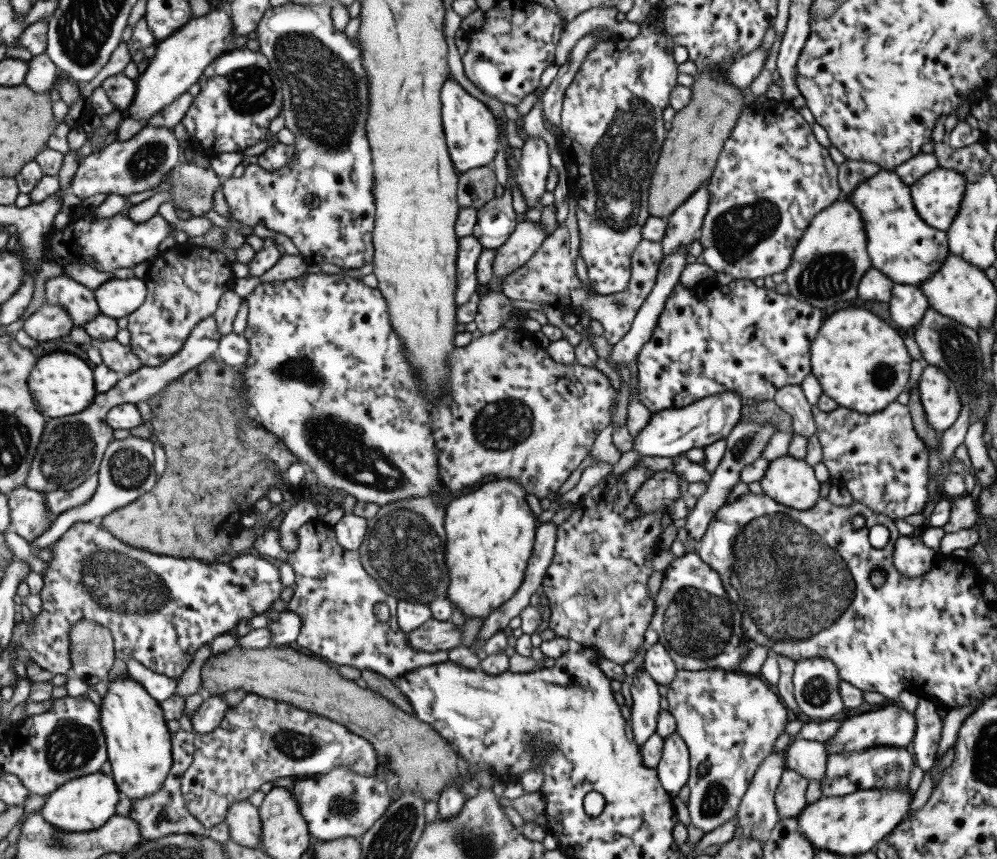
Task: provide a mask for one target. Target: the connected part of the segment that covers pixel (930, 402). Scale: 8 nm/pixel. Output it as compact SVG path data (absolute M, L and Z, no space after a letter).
M925 364L918 386L928 424L938 434L949 430L961 412L955 384L938 367Z

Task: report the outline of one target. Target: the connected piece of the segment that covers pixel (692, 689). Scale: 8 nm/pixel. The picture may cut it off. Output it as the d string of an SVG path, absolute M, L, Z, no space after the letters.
M721 669L678 670L666 690L667 711L677 724L675 732L689 748L690 797L686 804L691 826L706 834L737 816L756 769L769 754L776 753L774 742L793 715L758 675Z

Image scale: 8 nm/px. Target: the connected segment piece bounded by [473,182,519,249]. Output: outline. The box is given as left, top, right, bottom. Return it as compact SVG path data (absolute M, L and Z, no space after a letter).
M506 184L504 195L489 200L477 210L477 223L473 228L473 235L480 241L484 249L500 248L514 232L517 221L512 208L512 184Z

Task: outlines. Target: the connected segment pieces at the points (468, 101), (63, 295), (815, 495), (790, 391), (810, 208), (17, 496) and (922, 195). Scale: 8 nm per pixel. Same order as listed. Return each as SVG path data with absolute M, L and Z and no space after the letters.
M447 79L442 85L441 119L448 149L457 172L463 173L476 167L486 167L498 151L499 124L490 108L470 95L456 79Z
M67 274L48 278L45 287L46 302L63 306L75 326L84 327L100 312L94 288L74 281Z
M789 455L770 461L760 484L763 494L796 510L808 510L820 499L820 483L805 460Z
M801 385L783 386L776 392L773 400L782 411L792 416L792 434L804 436L807 440L816 435L812 407L802 393Z
M767 99L764 102L754 100L754 102L748 103L742 109L730 138L726 139L724 148L720 151L715 169L706 182L710 199L699 234L699 241L703 248L702 256L704 256L704 262L710 268L713 268L716 273L725 272L726 274L731 274L733 280L748 279L754 281L756 278L764 278L765 276L778 274L778 272L783 273L789 267L795 246L802 238L806 228L810 226L814 216L827 206L830 206L833 202L843 198L842 190L837 179L838 171L839 166L832 161L828 153L828 148L820 145L816 141L816 137L812 133L811 124L788 101Z
M22 485L7 495L11 528L28 543L46 533L54 521L45 493Z
M938 167L910 186L917 213L926 224L946 231L956 218L966 191L962 173Z

